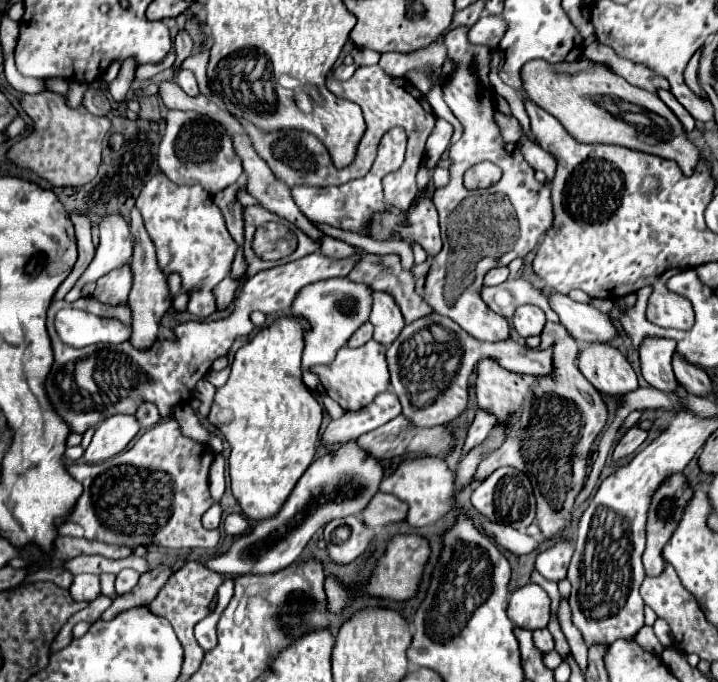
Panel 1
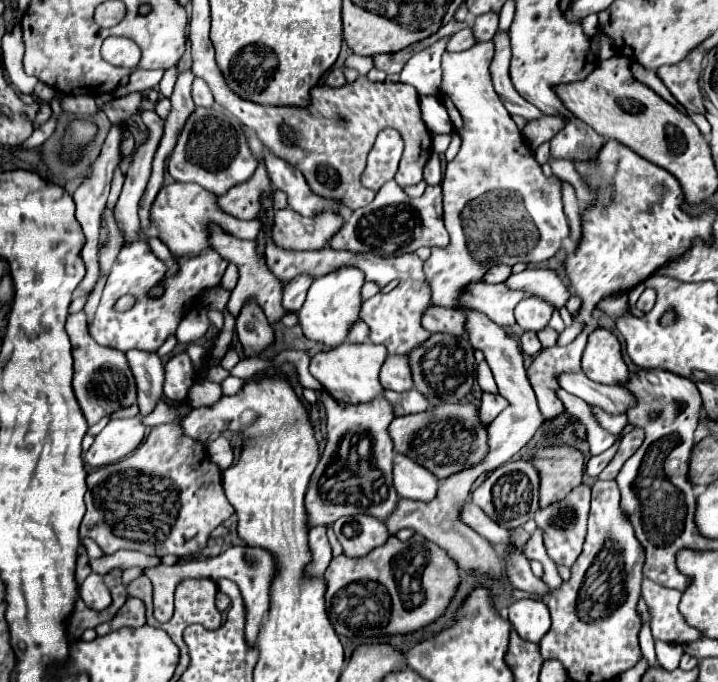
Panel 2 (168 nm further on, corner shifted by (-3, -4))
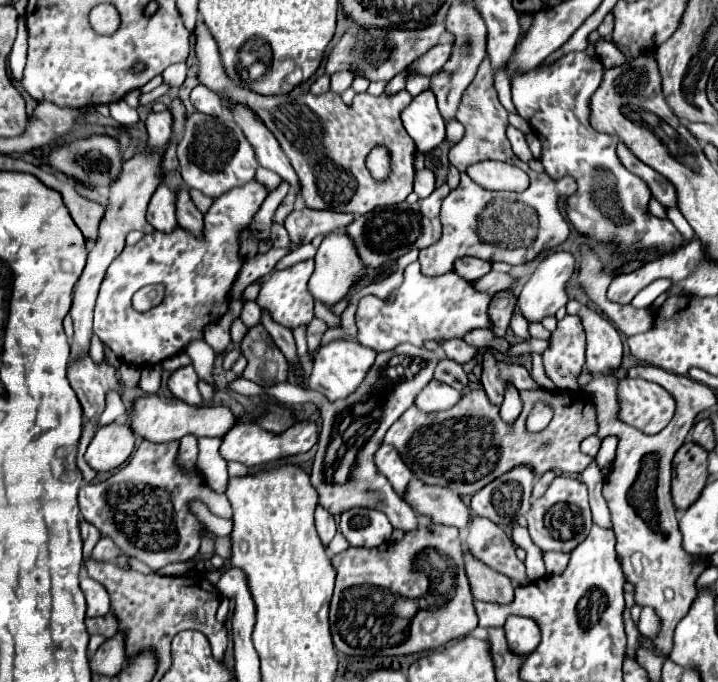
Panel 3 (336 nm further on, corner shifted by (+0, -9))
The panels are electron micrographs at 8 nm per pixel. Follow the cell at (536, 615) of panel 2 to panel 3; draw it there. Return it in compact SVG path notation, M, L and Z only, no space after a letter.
M509 616L503 628L505 628L505 636L507 636L509 650L513 654L517 654L517 656L531 654L537 648L539 640L541 640L539 626L531 618Z

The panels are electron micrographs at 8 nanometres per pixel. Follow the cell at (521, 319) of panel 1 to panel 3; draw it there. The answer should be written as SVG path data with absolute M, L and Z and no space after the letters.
M555 250L549 252L541 264L533 270L533 274L529 276L529 280L525 282L521 294L519 294L519 310L523 312L523 316L529 322L541 322L545 316L553 316L561 306L567 304L567 282L575 272L575 258L571 252L565 250Z

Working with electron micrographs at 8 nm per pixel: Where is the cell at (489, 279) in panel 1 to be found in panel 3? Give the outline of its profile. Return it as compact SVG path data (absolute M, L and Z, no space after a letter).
M475 256L457 258L453 266L455 266L455 272L457 272L461 278L465 278L467 282L477 280L479 276L485 276L485 274L491 270L491 262L481 260L481 258L475 258Z

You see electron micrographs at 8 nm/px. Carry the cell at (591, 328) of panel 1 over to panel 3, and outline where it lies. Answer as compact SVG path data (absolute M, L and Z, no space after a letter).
M491 270L489 274L485 274L485 276L477 278L477 280L473 280L471 286L473 286L475 290L487 292L487 294L495 294L495 292L499 292L499 288L509 288L513 282L519 284L519 288L521 288L519 278L511 278L509 274L501 274L501 272Z

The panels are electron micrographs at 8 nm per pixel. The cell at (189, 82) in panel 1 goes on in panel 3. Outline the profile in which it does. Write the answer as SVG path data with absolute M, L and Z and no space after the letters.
M199 84L193 88L191 92L191 104L203 112L203 114L221 114L223 112L223 104L221 104L221 98L217 92L209 90L207 86Z

